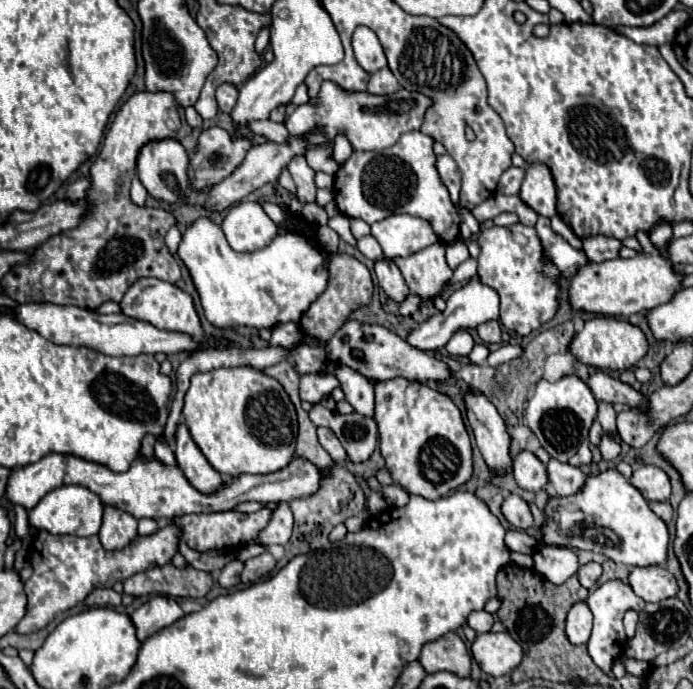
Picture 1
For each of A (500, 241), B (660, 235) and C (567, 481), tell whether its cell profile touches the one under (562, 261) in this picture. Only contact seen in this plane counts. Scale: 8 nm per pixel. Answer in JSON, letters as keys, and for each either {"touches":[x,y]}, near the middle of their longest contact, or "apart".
{"A":{"touches":[545,253]},"B":"apart","C":"apart"}

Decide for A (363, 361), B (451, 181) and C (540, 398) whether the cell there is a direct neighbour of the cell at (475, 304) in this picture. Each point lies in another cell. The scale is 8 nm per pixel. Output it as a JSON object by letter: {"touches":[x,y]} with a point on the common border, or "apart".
{"A":{"touches":[416,347]},"B":"apart","C":"apart"}

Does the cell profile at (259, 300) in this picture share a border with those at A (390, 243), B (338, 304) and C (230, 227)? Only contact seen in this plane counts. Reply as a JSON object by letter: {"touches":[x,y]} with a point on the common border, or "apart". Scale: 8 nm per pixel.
{"A":"apart","B":{"touches":[323,291]},"C":{"touches":[244,251]}}

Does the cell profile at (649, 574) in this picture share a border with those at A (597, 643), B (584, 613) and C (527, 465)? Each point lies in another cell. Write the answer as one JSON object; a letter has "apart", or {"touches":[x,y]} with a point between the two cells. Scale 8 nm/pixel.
{"A":{"touches":[636,594]},"B":"apart","C":"apart"}

